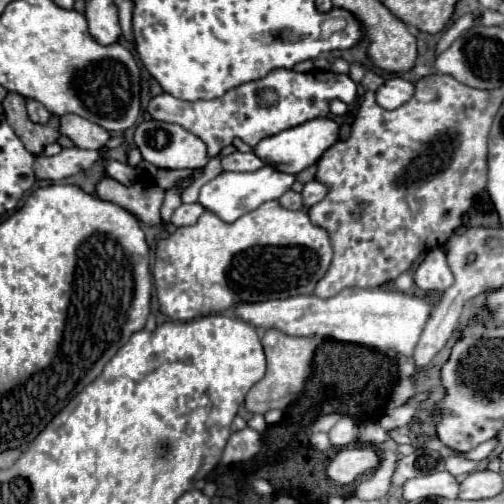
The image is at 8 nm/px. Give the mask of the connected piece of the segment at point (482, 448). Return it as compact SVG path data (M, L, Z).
M491 439L491 441L487 441L487 443L481 443L479 447L475 447L473 451L469 451L469 453L461 453L465 459L475 459L475 461L481 461L481 459L485 459L493 449L495 449L495 445L497 445L497 441L495 439Z

